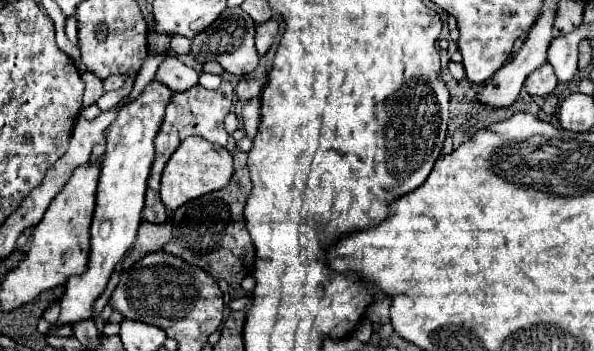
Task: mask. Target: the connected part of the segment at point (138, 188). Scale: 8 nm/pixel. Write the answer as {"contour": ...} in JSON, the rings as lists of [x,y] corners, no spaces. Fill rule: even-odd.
{"contour":[[[150,81],[140,93],[140,97],[128,103],[126,107],[122,107],[114,125],[106,129],[106,155],[102,161],[96,209],[92,219],[90,263],[86,273],[78,277],[70,277],[66,281],[66,293],[60,301],[62,311],[58,317],[58,325],[66,325],[66,323],[74,325],[76,321],[84,321],[92,317],[92,305],[96,297],[104,291],[116,263],[132,247],[136,239],[136,229],[142,221],[146,181],[154,161],[154,137],[158,135],[164,109],[172,97],[174,97],[172,89],[166,89],[166,85],[162,85],[160,81]]]}

